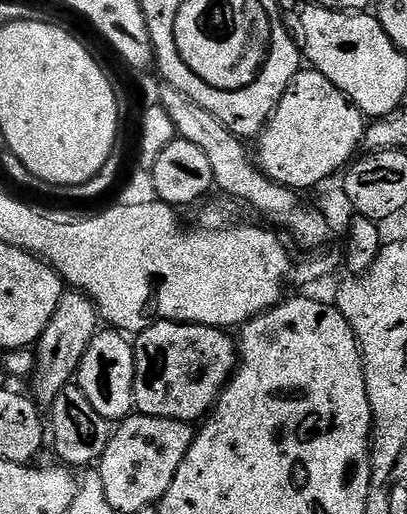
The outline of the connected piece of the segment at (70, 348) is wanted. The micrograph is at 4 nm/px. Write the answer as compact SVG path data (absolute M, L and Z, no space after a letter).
M63 291L56 314L52 314L44 334L36 345L36 363L32 373L32 381L34 380L32 396L39 405L53 404L56 394L60 394L60 390L64 390L64 386L71 383L92 338L98 335L99 331L100 317L94 302L80 291Z

